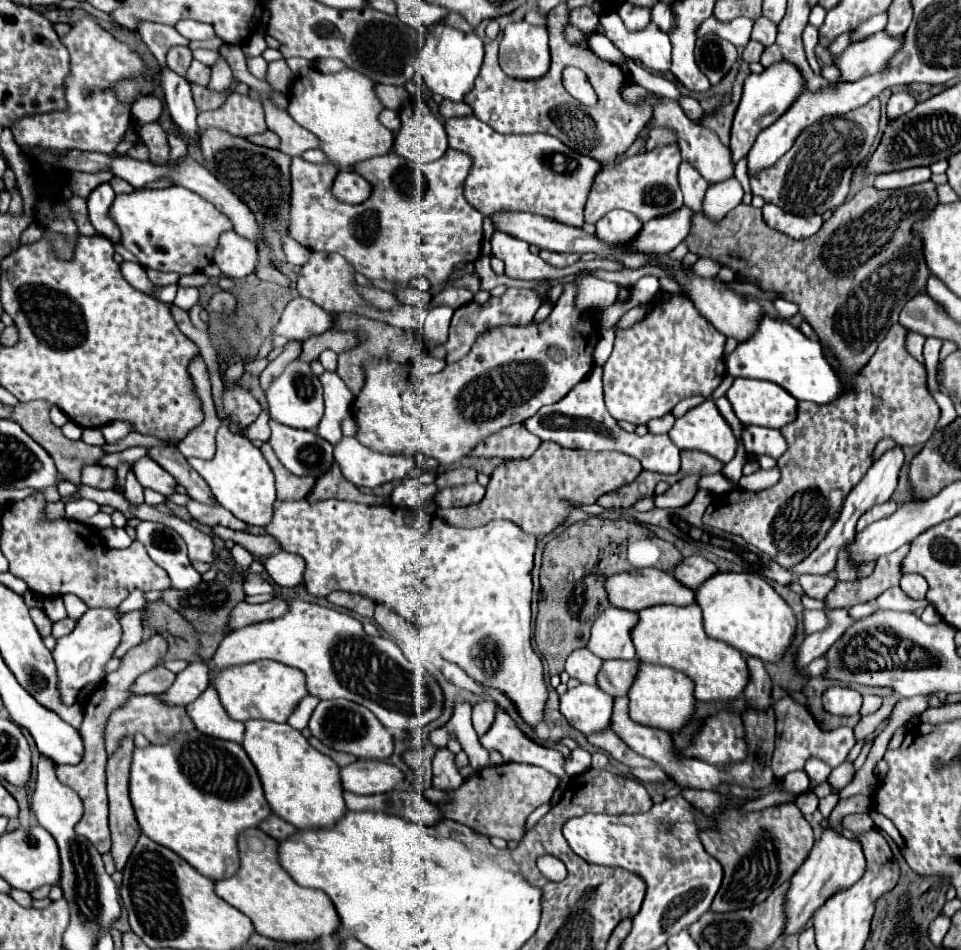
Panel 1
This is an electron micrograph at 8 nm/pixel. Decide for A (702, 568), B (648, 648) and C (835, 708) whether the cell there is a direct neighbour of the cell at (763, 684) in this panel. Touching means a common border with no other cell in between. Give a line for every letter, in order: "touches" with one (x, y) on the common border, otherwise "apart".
A: apart
B: touches (748, 673)
C: apart

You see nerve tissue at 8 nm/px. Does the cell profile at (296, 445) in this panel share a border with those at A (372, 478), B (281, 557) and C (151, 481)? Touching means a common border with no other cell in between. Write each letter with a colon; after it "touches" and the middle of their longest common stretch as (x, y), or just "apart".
A: touches (332, 454)
B: apart
C: apart

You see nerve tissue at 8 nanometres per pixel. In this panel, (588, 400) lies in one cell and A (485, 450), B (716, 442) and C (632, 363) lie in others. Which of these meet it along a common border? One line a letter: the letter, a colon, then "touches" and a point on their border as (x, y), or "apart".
A: touches (532, 432)
B: touches (673, 441)
C: touches (603, 398)

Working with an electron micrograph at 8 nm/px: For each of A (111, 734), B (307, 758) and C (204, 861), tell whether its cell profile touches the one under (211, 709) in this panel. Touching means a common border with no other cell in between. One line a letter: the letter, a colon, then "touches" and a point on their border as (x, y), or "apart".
A: touches (189, 717)
B: touches (243, 732)
C: touches (216, 736)

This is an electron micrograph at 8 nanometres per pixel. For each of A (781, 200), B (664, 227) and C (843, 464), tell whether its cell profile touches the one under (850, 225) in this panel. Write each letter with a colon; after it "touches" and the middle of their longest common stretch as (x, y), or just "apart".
A: touches (839, 205)
B: touches (690, 226)
C: touches (874, 352)

